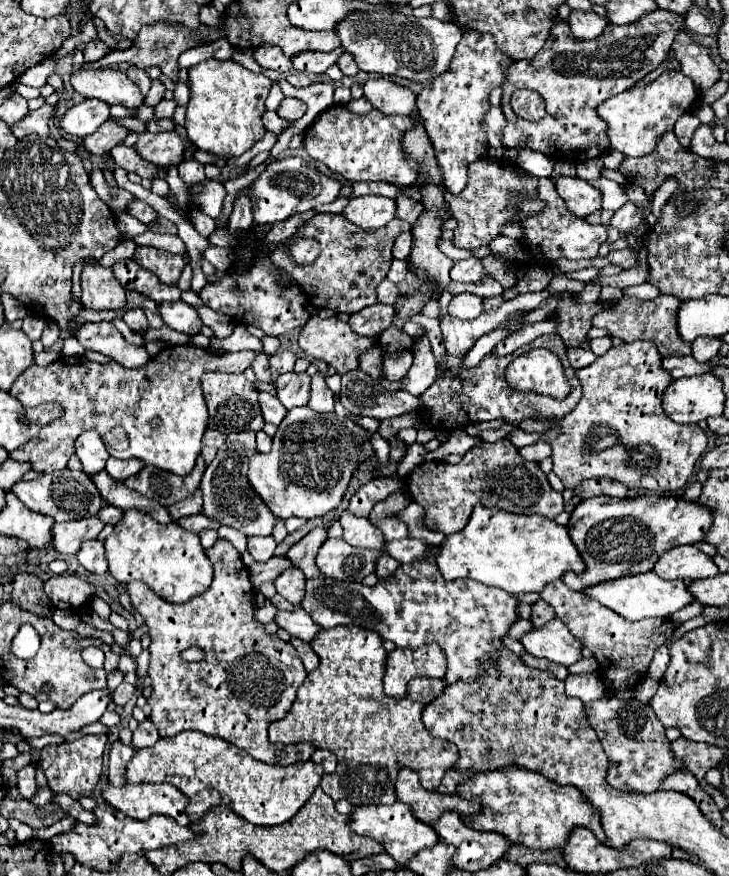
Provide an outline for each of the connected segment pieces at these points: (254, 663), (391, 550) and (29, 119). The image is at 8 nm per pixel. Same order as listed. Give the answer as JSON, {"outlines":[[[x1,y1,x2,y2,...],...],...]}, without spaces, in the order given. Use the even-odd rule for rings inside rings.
{"outlines":[[[219,539,215,547,207,551,207,557,215,569,213,583,209,591,205,591,205,595,191,599,191,603,181,603,181,605,165,603,145,583,139,581,127,583,131,603,135,611,143,617,151,635,149,677,153,693,147,703,151,705,153,711,149,719,155,723,161,737,173,737,181,731,195,729,205,735,223,737,229,743,245,749,253,759,269,765,289,765,297,761,309,761,311,753,315,751,311,743,279,747,269,743,267,739,269,721,283,719,283,715,289,713,291,705,295,703,295,693,307,677,299,653,289,641,283,641,277,635,269,635,265,631,265,625,255,619,255,587,249,581,249,573,245,563,241,561,239,551,231,543],[189,647,203,649,205,659,197,663,185,661,181,657,181,651]],[[413,537,385,543,385,551,387,551,393,559,397,559,399,563,409,563,409,561,415,559,415,557,423,557,425,549,427,549,427,545,421,543,419,539,413,539]],[[43,105,37,111,29,111,27,117,17,123,15,127,11,127,11,131,17,135,17,139,29,137,29,135,39,135,39,137,51,137,49,131,49,123,51,121,59,121,59,117,55,117,55,107,51,105]]]}

